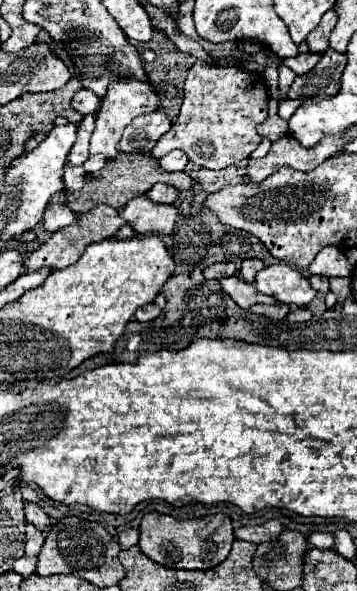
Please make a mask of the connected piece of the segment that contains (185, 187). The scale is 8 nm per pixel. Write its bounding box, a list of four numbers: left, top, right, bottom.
[66,153,194,215]

